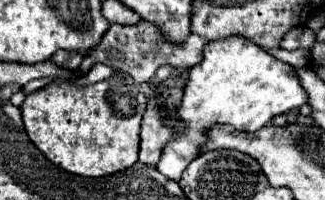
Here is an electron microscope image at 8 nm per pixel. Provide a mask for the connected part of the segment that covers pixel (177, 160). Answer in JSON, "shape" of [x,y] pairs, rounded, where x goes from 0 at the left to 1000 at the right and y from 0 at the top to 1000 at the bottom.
{"shape":[[[711,175],[705,195],[643,205],[625,255],[625,305],[582,355],[551,585],[575,615],[563,675],[526,685],[508,725],[502,785],[483,845],[532,905],[557,895],[575,825],[612,775],[618,715],[631,715],[631,655],[662,615],[705,615],[735,655],[791,655],[822,625],[846,575],[883,565],[951,505],[938,445],[914,395],[902,325],[871,315],[791,235],[748,175]]]}

